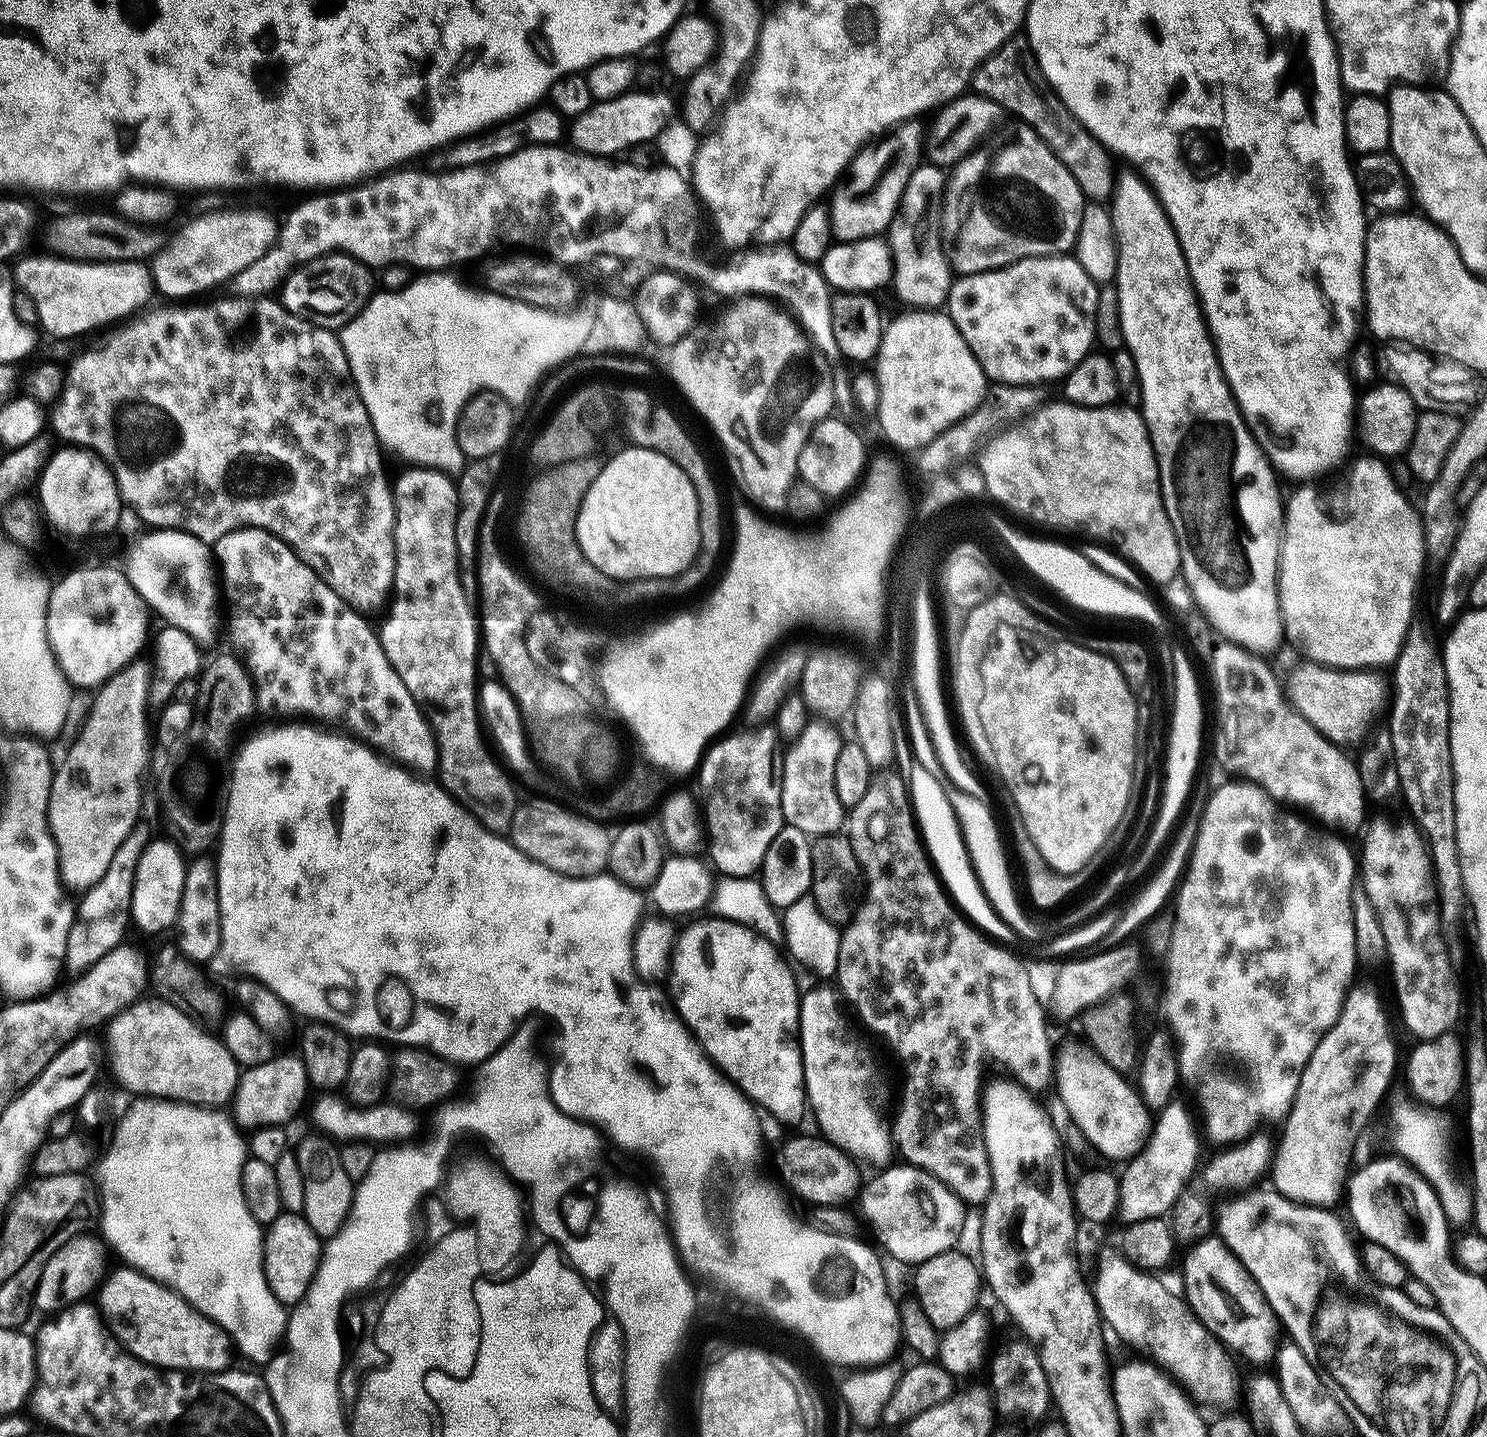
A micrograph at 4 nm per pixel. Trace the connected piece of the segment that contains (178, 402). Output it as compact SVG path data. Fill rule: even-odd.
M232 294L229 300L212 300L209 304L196 304L200 302L192 302L189 308L156 308L153 312L149 310L141 311L139 314L133 315L127 322L121 323L97 348L88 348L72 365L67 365L66 375L64 377L64 388L60 392L59 400L55 401L54 407L50 412L50 428L57 432L58 435L72 446L79 446L85 450L91 450L112 469L112 476L116 479L116 488L120 492L120 499L125 505L128 504L148 523L153 529L172 528L175 532L188 532L194 538L198 538L209 546L215 545L218 538L222 538L226 534L230 534L239 528L261 528L262 530L274 534L282 542L286 542L289 547L296 551L298 558L302 558L302 562L306 562L306 566L313 568L321 579L326 582L326 586L330 586L330 590L334 590L334 594L338 594L338 598L345 600L350 607L356 609L361 614L369 614L375 608L381 608L389 599L390 593L393 590L396 576L396 559L398 553L396 551L396 502L394 499L394 488L390 483L390 476L384 473L384 460L380 456L376 456L376 448L378 449L378 441L376 439L376 431L372 425L370 414L366 410L366 406L362 402L362 398L358 394L356 385L352 383L352 371L348 368L348 359L340 345L339 335L333 329L320 328L317 324L311 324L308 320L298 318L294 314L290 314L284 309L283 303L272 301L272 298L249 298L239 294Z

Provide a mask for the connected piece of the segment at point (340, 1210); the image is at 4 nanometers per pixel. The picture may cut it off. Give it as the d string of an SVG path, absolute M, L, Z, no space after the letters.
M323 1134L308 1136L294 1148L298 1158L298 1166L302 1170L306 1198L304 1199L304 1220L321 1238L336 1236L338 1230L346 1222L348 1211L352 1205L354 1182L346 1170L342 1170L340 1148L329 1137Z

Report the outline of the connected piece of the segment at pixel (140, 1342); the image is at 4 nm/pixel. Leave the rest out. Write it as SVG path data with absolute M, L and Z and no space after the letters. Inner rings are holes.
M120 1266L117 1272L109 1271L98 1289L98 1308L107 1331L111 1333L121 1349L138 1357L142 1362L161 1370L179 1370L185 1374L207 1374L223 1372L234 1357L234 1345L226 1333L210 1318L206 1318L194 1306L190 1306L174 1290L165 1284L143 1276L136 1269Z

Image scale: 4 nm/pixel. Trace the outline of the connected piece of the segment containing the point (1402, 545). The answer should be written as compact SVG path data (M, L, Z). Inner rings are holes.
M1364 454L1361 460L1352 464L1348 472L1348 489L1340 500L1340 516L1328 512L1328 504L1316 497L1316 492L1308 486L1300 486L1292 497L1287 497L1284 509L1284 526L1280 538L1280 559L1278 561L1278 587L1280 590L1280 620L1284 623L1284 634L1287 643L1301 648L1307 659L1313 664L1324 664L1327 668L1339 668L1341 670L1380 670L1383 664L1395 665L1398 654L1404 645L1404 639L1409 628L1413 627L1412 611L1416 608L1416 587L1420 584L1420 575L1426 567L1424 552L1423 522L1417 505L1411 504L1404 497L1402 489L1396 485L1392 472L1387 468L1383 459L1372 454Z

